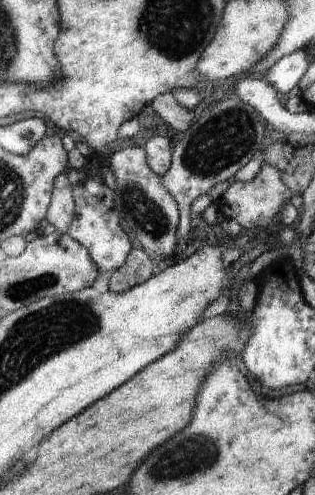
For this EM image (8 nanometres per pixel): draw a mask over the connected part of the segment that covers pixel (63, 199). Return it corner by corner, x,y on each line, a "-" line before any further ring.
67,173
60,174
54,180
51,202
45,218
56,232
66,234
74,219
74,210
73,185
70,184

